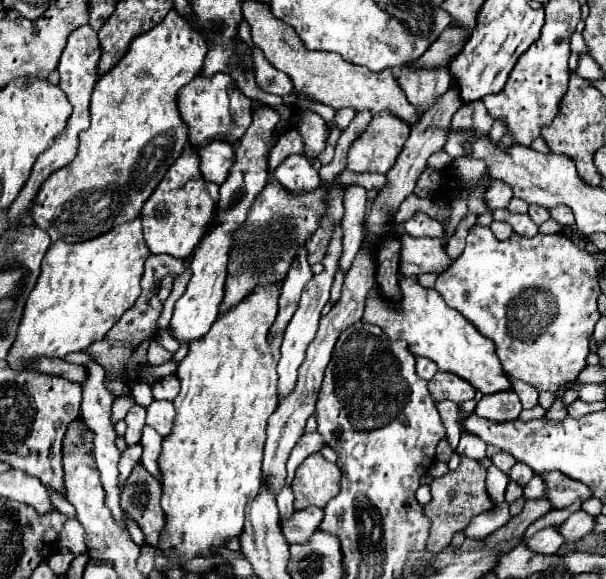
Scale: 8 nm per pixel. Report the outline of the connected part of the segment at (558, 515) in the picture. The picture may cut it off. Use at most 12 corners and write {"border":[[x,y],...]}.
{"border":[[581,500],[569,508],[553,509],[531,524],[523,534],[527,543],[539,530],[561,525],[580,510]]}

